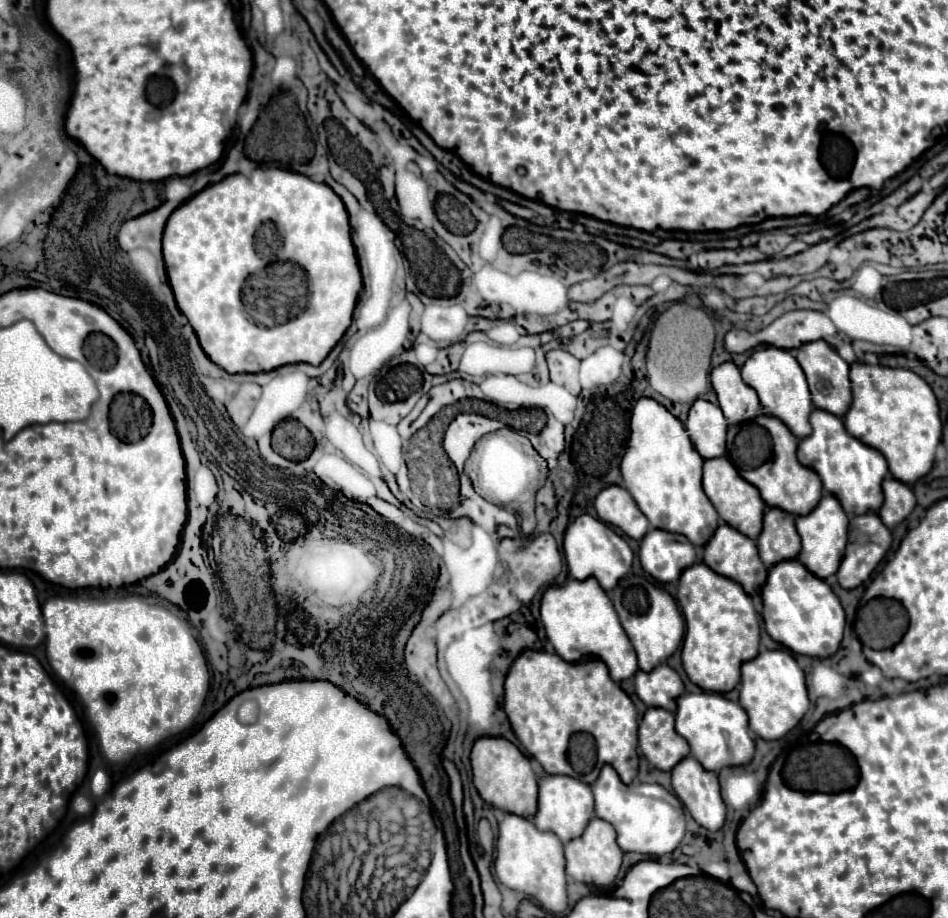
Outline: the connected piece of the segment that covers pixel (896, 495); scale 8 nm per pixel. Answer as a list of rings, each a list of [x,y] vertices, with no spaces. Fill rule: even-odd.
[[[890,475],[884,479],[882,487],[884,487],[886,499],[880,509],[880,519],[882,519],[882,523],[886,523],[886,527],[892,529],[912,513],[912,509],[916,505],[916,497],[908,485],[904,485],[902,481],[898,481]]]

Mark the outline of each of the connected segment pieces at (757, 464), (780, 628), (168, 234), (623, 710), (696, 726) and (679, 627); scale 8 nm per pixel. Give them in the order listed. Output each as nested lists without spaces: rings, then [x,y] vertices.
[[[758,415],[752,423],[746,423],[740,429],[738,443],[734,443],[728,457],[736,465],[740,475],[760,491],[768,507],[778,507],[798,517],[808,515],[818,505],[818,499],[822,497],[822,481],[818,479],[818,475],[814,475],[814,471],[798,463],[796,447],[796,437],[780,419]]]
[[[796,559],[782,561],[770,569],[768,581],[762,589],[762,601],[762,617],[768,635],[792,653],[826,659],[838,651],[846,625],[846,613],[840,599],[822,579],[810,575],[810,571],[806,571]]]
[[[258,166],[248,177],[234,173],[234,175],[224,177],[220,183],[214,183],[214,185],[202,189],[200,193],[196,193],[184,205],[174,209],[174,213],[170,215],[166,229],[164,229],[162,249],[164,249],[168,281],[172,285],[180,311],[186,315],[188,323],[194,327],[206,355],[210,355],[210,359],[214,359],[214,363],[224,367],[228,373],[260,373],[260,371],[278,369],[288,363],[320,365],[326,359],[326,355],[332,351],[332,347],[342,339],[346,329],[350,327],[352,311],[354,311],[356,299],[362,291],[362,271],[360,271],[358,257],[356,257],[356,251],[354,251],[354,245],[350,239],[348,211],[346,211],[342,199],[326,183],[316,183],[302,173],[294,173],[294,171],[286,171],[286,169],[278,167]]]
[[[524,651],[508,671],[504,683],[504,711],[512,729],[526,749],[548,775],[568,775],[566,749],[574,733],[586,731],[594,735],[598,747],[598,763],[591,773],[580,775],[585,784],[593,784],[604,763],[612,765],[620,779],[630,785],[638,775],[638,719],[630,697],[608,675],[608,667],[600,661],[566,663],[558,655],[546,651]]]
[[[684,693],[678,699],[676,711],[676,731],[690,743],[690,755],[702,763],[706,771],[720,773],[724,767],[740,767],[748,765],[754,759],[754,739],[748,733],[748,715],[742,707],[720,693]]]
[[[628,575],[614,591],[610,591],[610,599],[628,639],[634,645],[634,651],[638,655],[638,667],[648,673],[654,667],[666,663],[666,659],[680,647],[684,639],[684,617],[678,611],[678,605],[670,597],[670,593],[660,589],[648,577]]]

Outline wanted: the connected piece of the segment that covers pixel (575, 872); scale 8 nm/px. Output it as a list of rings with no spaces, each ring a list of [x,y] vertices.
[[[594,817],[584,835],[578,839],[572,839],[570,843],[564,845],[564,853],[566,853],[566,873],[580,883],[586,885],[594,885],[594,887],[610,887],[614,883],[614,879],[620,873],[622,867],[622,849],[616,843],[616,831],[610,823],[606,823],[604,819]]]

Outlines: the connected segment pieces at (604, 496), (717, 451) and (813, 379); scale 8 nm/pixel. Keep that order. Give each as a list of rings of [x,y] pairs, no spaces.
[[[610,485],[602,489],[594,501],[594,507],[602,523],[622,529],[630,539],[640,541],[650,529],[646,515],[638,509],[632,495],[624,487]]]
[[[702,399],[694,401],[688,413],[686,431],[690,435],[694,449],[700,453],[702,459],[724,457],[726,429],[728,429],[728,421],[718,405]]]
[[[806,343],[800,349],[796,349],[796,359],[808,379],[812,401],[818,409],[830,411],[832,415],[844,417],[844,413],[850,409],[852,403],[852,391],[850,391],[850,379],[848,379],[848,363],[828,345],[828,343]]]

